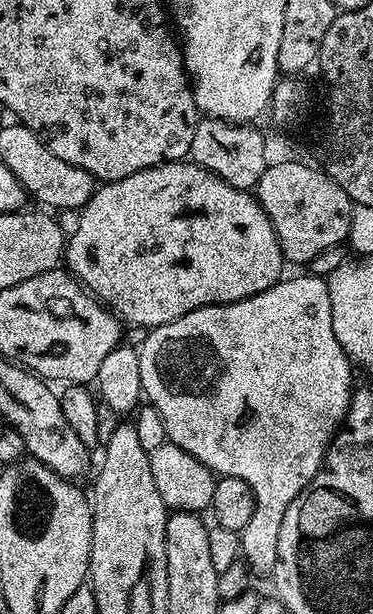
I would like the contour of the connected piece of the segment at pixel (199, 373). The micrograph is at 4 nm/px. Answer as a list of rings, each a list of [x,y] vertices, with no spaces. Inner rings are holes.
[[[303,273],[295,279],[289,277],[274,283],[264,293],[256,293],[247,299],[235,303],[217,303],[196,309],[192,313],[184,313],[176,321],[168,321],[164,325],[153,328],[150,335],[138,347],[138,356],[144,364],[144,395],[149,406],[155,407],[164,417],[164,429],[169,442],[175,443],[180,449],[192,453],[196,461],[200,461],[206,468],[218,477],[236,477],[243,479],[254,494],[254,512],[252,521],[244,525],[241,531],[241,562],[251,576],[273,576],[276,557],[278,556],[278,542],[280,541],[280,525],[284,525],[284,513],[292,501],[316,477],[322,463],[326,460],[326,450],[330,448],[330,440],[334,438],[346,412],[350,410],[352,388],[356,380],[350,370],[350,358],[344,353],[340,341],[336,341],[336,333],[332,329],[332,301],[330,300],[330,284],[318,275]]]

